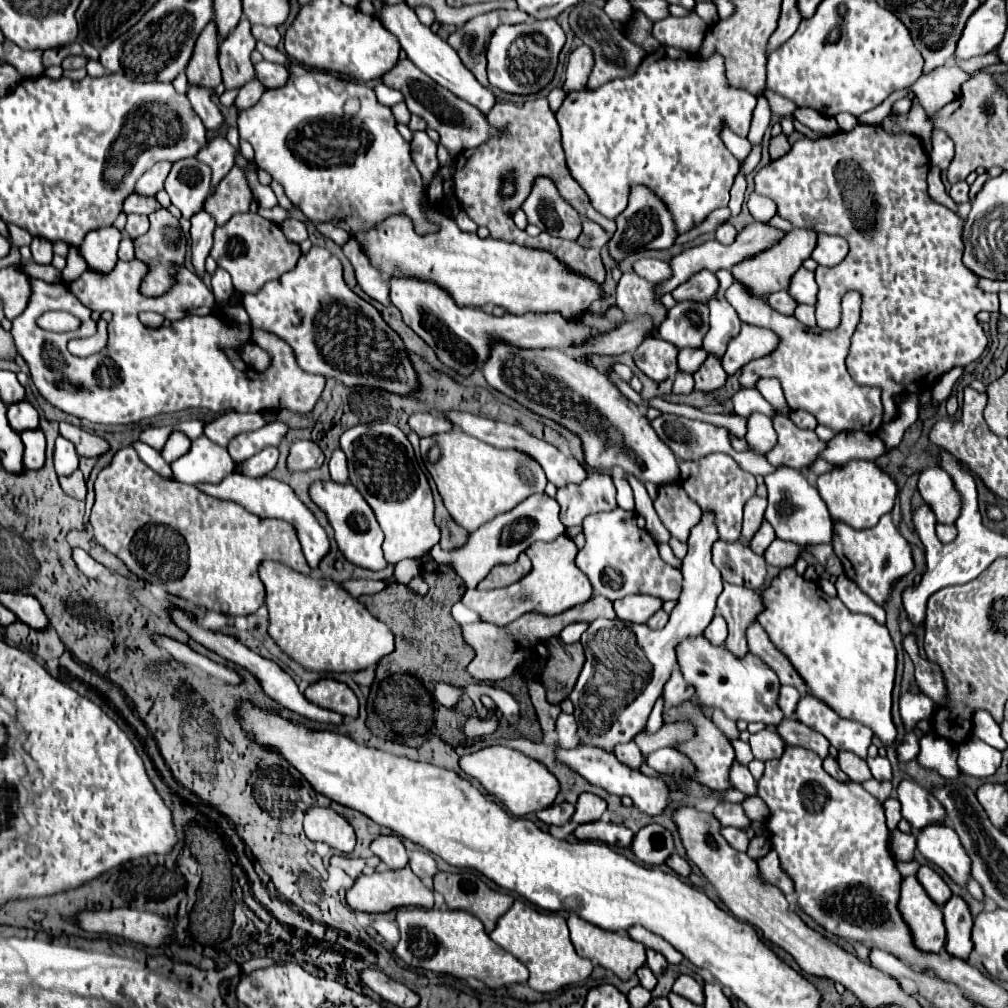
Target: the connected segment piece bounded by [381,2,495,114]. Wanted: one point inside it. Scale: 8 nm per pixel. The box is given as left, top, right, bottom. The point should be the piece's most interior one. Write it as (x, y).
(426, 50)

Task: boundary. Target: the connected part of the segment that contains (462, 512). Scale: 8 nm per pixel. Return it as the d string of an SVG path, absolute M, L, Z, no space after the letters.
M459 428L421 438L421 456L445 500L449 514L469 532L475 532L497 514L509 512L519 502L539 490L545 490L547 486L543 468L525 452L487 446Z

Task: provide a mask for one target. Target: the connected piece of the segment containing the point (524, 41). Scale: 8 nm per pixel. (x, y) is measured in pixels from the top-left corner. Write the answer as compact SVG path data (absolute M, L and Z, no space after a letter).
M531 20L515 26L499 26L487 50L489 84L509 94L535 94L543 90L557 66L557 56L565 44L565 32L557 20Z

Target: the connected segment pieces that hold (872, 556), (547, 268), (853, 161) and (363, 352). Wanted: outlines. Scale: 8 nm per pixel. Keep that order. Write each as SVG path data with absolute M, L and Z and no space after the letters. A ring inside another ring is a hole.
M891 514L881 516L879 526L865 528L865 530L855 530L843 522L833 522L831 546L833 546L835 554L841 558L846 576L877 604L883 604L889 598L893 580L897 580L913 570L911 546L901 536L897 526L893 524Z
M429 214L441 224L441 230L435 234L419 236L415 234L409 218L395 216L387 218L379 230L371 230L367 238L357 238L373 266L377 266L385 278L391 278L391 274L395 274L395 266L399 266L401 270L407 270L407 274L435 278L439 286L447 286L447 290L451 290L459 306L483 308L487 304L495 304L503 306L511 314L557 310L565 318L579 318L581 312L589 310L593 300L601 300L603 296L599 286L565 268L551 252L523 248L495 238L479 238L477 234L459 230L455 222L443 214Z
M857 124L851 132L835 132L831 136L821 136L817 140L813 138L799 138L791 150L769 162L767 166L763 166L757 176L755 176L755 192L761 194L761 196L767 196L771 198L775 204L777 204L777 214L785 220L789 220L793 226L813 226L817 232L825 232L825 234L835 234L835 236L841 236L849 242L849 254L847 258L833 266L833 268L827 268L827 266L817 266L815 270L815 280L819 284L819 294L817 294L817 304L815 304L815 316L817 316L817 326L819 328L825 328L825 330L833 330L837 324L839 324L839 314L841 314L841 298L851 292L851 290L857 290L861 294L861 304L863 304L863 316L860 316L860 321L856 327L856 330L851 338L851 348L849 348L849 354L847 354L847 370L851 374L851 378L859 384L867 384L867 386L877 386L881 388L881 400L883 400L883 424L889 424L891 420L897 418L899 410L897 410L897 404L893 400L895 394L905 394L905 392L923 392L923 390L931 390L935 386L935 382L945 374L949 372L951 368L955 366L967 366L971 364L973 360L977 360L983 350L987 348L989 340L987 340L987 334L983 330L983 326L979 324L977 320L977 314L983 312L983 310L999 310L999 298L997 294L991 294L991 292L983 292L979 288L979 276L973 274L965 264L963 264L963 242L961 242L961 232L963 232L963 224L965 220L955 214L953 210L949 210L947 206L935 202L929 192L927 192L927 172L929 172L929 156L921 144L921 138L915 136L915 134L909 134L909 132L899 132L899 134L891 134L887 132L881 124ZM863 226L875 226L873 230L865 230Z
M313 246L307 254L301 254L297 266L283 274L281 278L267 282L255 294L241 294L239 304L251 318L251 326L259 330L267 330L281 340L285 340L299 364L301 370L309 374L321 374L325 378L335 378L345 386L369 386L381 388L397 396L411 396L419 392L419 376L413 368L409 354L403 350L401 336L383 320L381 312L369 304L367 300L359 298L343 280L343 266L337 256L329 254L329 250ZM293 316L301 316L299 322L293 322Z

